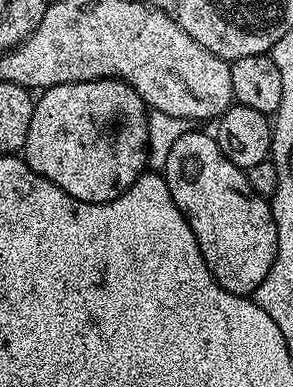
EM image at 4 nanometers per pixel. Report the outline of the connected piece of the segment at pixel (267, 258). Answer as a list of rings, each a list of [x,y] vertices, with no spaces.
[[[197,129],[183,133],[182,137],[178,137],[178,141],[174,141],[162,174],[170,189],[170,197],[174,197],[174,205],[178,205],[178,209],[186,217],[198,241],[204,263],[218,281],[218,285],[235,295],[251,296],[258,289],[258,285],[262,285],[266,273],[270,273],[276,256],[276,222],[272,219],[269,200],[254,193],[247,174],[225,157],[209,132],[207,135]]]

